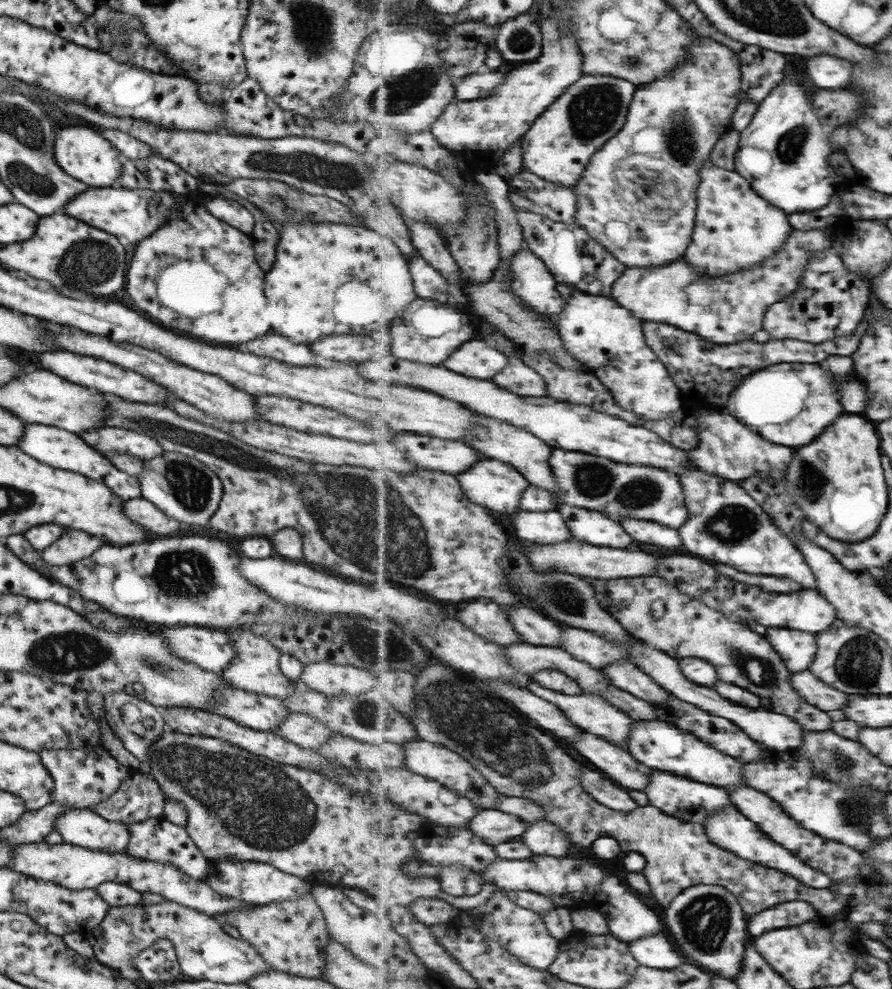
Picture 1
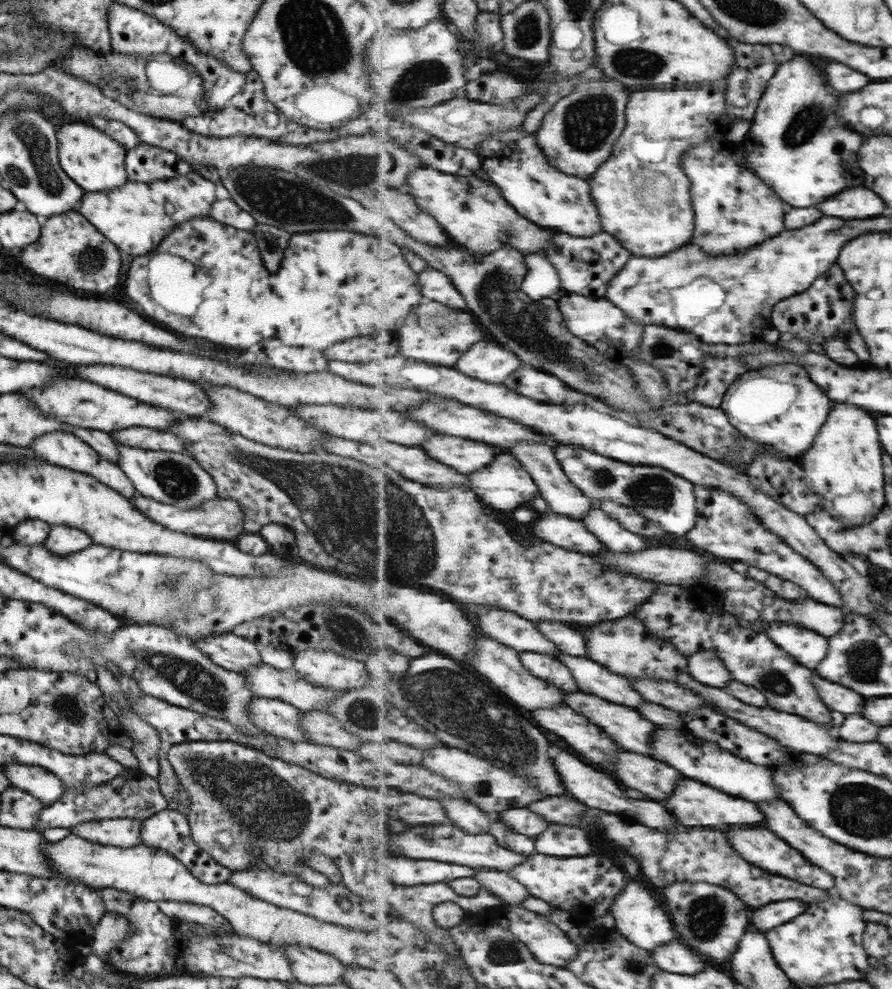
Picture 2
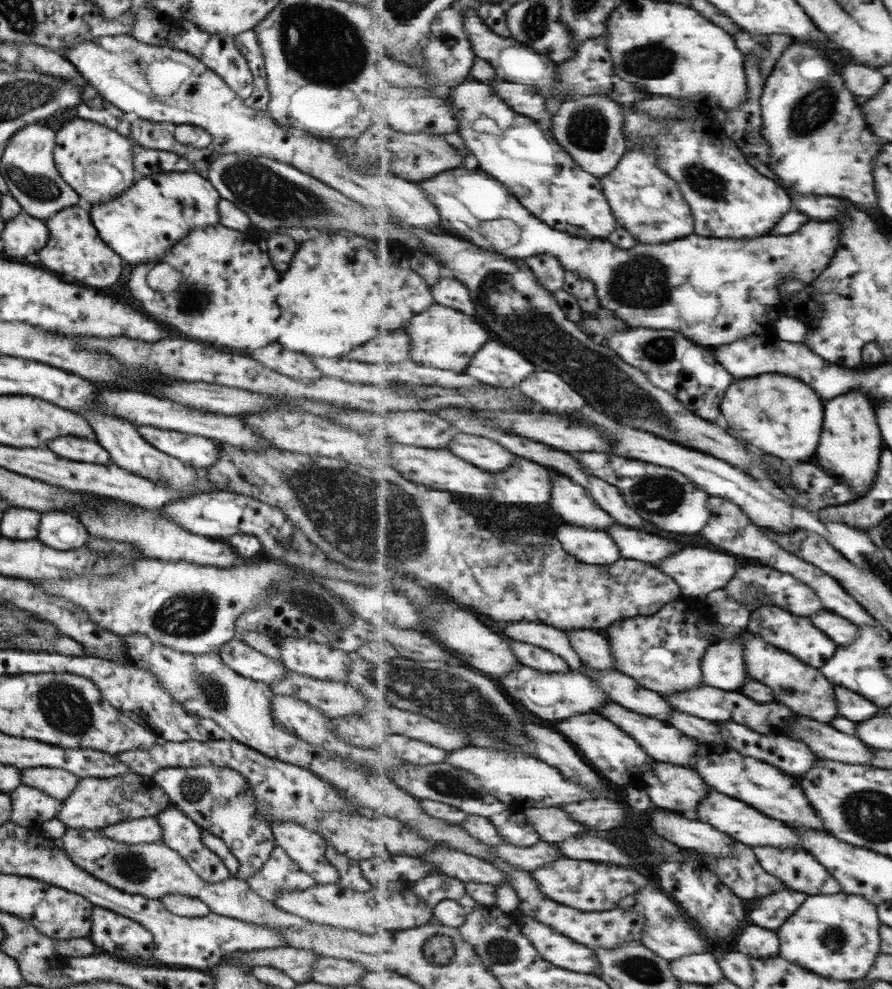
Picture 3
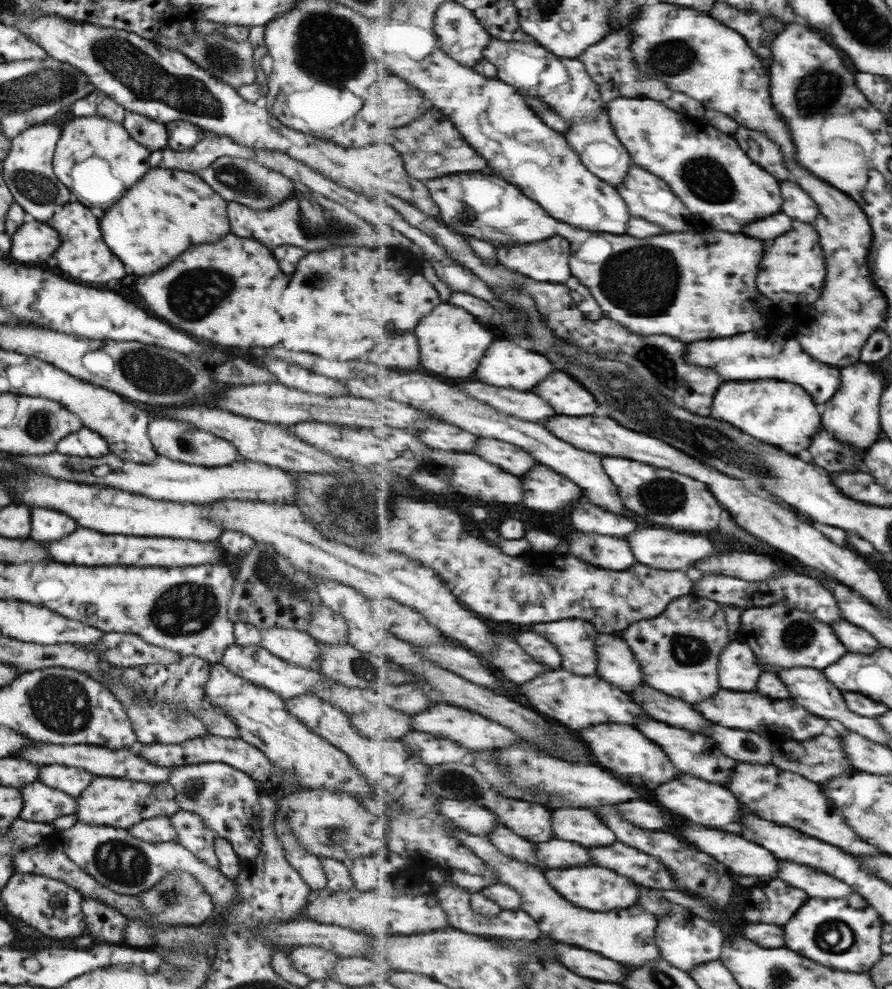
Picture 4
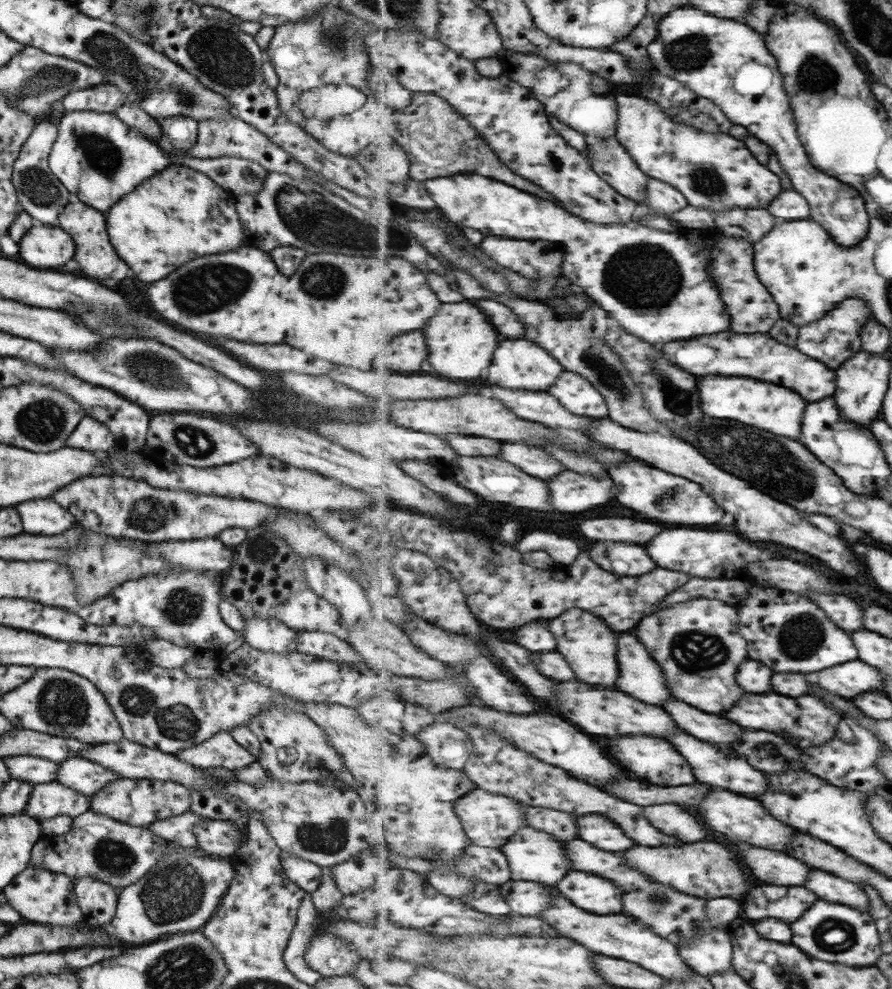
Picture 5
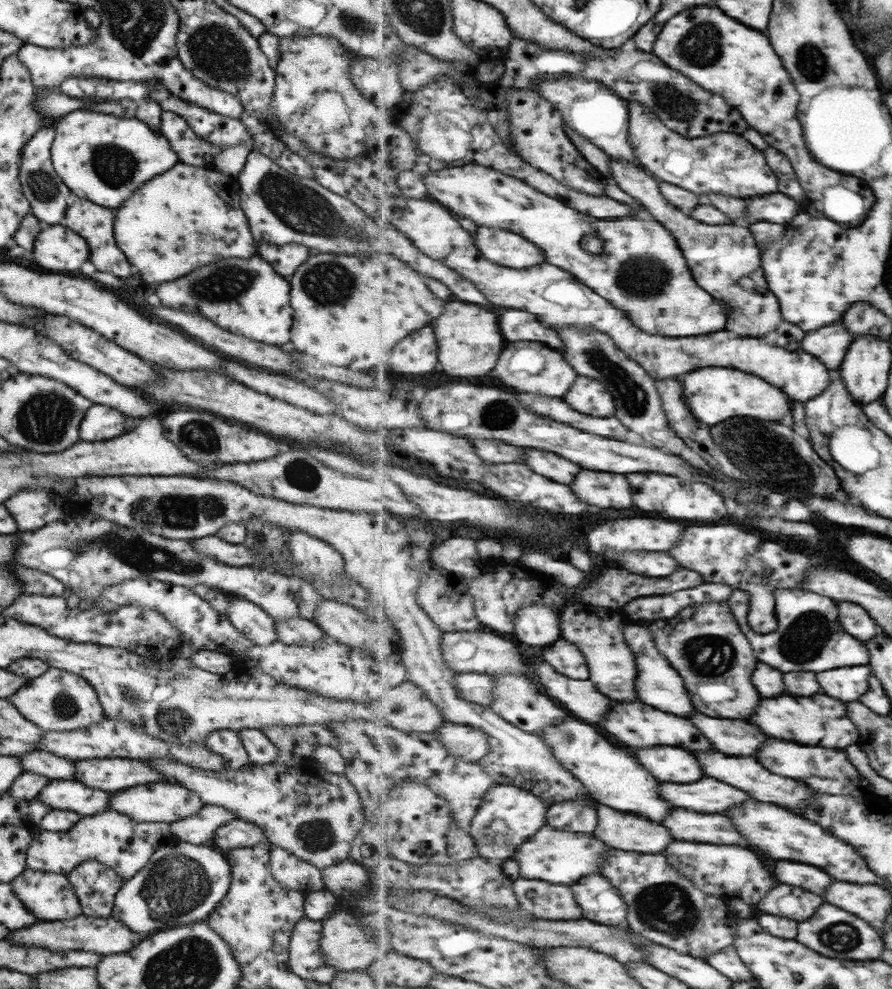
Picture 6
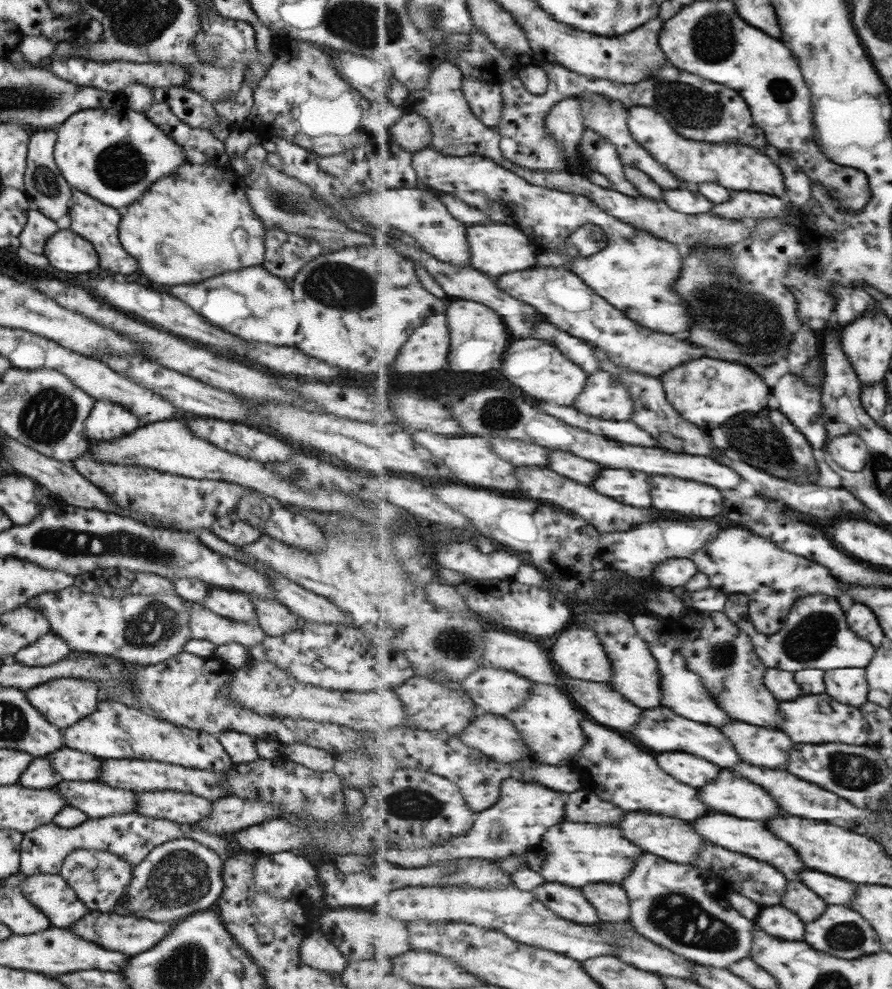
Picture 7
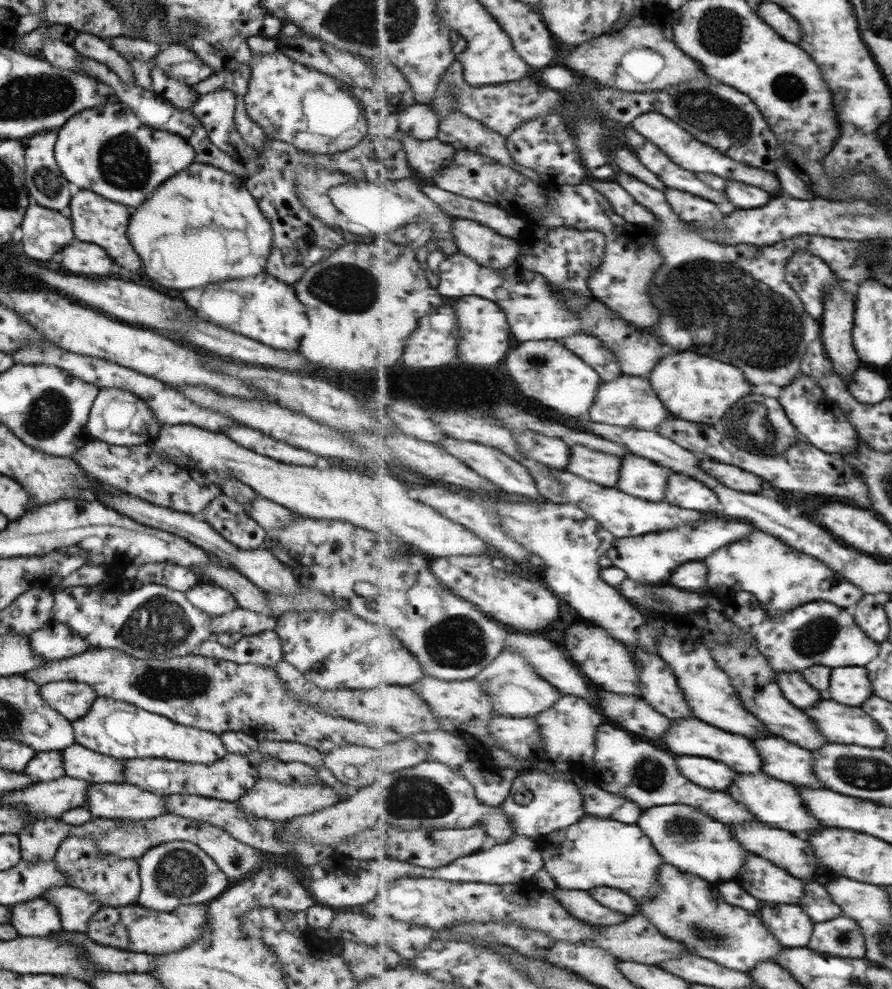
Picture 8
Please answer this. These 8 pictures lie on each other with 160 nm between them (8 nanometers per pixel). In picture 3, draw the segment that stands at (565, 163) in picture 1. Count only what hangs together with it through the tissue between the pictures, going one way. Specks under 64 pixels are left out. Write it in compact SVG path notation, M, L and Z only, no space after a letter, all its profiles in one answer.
M594 92L589 96L565 101L552 116L549 128L560 145L580 164L582 168L602 179L623 159L628 151L629 140L625 134L626 116L624 104L612 96Z

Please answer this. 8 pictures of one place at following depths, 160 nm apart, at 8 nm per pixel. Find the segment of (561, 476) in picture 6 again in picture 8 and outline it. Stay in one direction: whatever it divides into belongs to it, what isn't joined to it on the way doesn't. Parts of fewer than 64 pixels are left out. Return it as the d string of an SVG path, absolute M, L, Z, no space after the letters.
M573 446L571 462L565 470L597 484L615 486L619 482L621 458L589 450L585 446Z

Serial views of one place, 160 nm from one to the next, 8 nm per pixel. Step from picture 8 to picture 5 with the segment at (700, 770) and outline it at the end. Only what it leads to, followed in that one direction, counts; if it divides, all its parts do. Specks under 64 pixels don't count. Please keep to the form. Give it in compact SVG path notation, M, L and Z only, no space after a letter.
M615 736L611 738L611 754L619 760L621 766L625 766L635 776L649 780L659 786L683 786L683 784L695 784L695 774L689 766L689 762L675 750L673 744L651 738L651 736Z

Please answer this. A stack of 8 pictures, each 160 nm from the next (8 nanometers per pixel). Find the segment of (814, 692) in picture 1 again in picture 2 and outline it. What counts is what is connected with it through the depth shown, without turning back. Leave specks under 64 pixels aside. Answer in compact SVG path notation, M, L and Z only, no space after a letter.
M817 674L817 688L821 688L821 696L825 696L825 704L829 708L843 712L843 714L859 714L865 708L865 698L851 688L845 688L841 684L833 684Z

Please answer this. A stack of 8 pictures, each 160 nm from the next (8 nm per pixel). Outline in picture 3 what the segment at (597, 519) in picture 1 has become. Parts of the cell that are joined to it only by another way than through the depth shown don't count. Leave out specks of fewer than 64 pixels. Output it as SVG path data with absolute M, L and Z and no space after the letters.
M619 524L609 528L609 534L617 540L617 544L621 544L621 554L631 560L659 564L667 556L681 550L681 544L677 542L665 540L647 532L639 532L639 530L627 530L625 526L619 526Z

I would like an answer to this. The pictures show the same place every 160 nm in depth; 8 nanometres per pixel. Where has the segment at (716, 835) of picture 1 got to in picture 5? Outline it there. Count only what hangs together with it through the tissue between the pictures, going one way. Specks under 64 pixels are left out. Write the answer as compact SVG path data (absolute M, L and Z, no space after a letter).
M815 870L815 876L809 878L809 884L805 884L811 892L817 892L819 898L839 904L849 904L849 907L860 909L863 912L870 912L871 901L869 894L861 886L847 882L839 876L833 876L829 872Z

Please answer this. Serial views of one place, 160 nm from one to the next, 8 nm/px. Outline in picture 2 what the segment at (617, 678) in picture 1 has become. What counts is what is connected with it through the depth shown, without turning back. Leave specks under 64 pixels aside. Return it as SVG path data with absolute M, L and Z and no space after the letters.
M633 680L637 692L645 696L645 701L663 704L671 710L689 712L705 706L705 700L691 690L677 686L675 682L655 682L655 680Z

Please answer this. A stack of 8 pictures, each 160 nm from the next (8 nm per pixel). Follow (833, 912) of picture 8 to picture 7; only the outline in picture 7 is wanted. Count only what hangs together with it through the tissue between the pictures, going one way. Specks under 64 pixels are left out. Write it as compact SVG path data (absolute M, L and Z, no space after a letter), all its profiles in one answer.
M797 880L789 882L789 892L785 894L785 900L781 904L793 908L793 912L797 912L805 922L817 920L827 910L827 902Z

